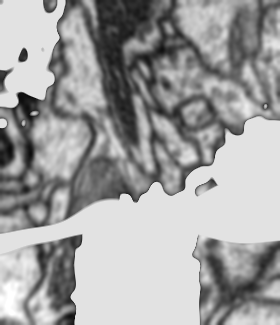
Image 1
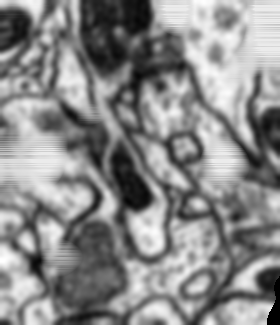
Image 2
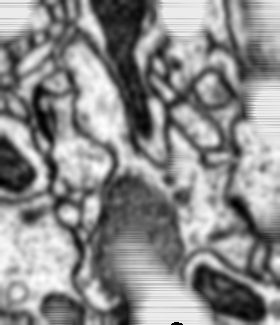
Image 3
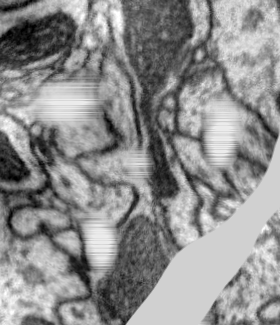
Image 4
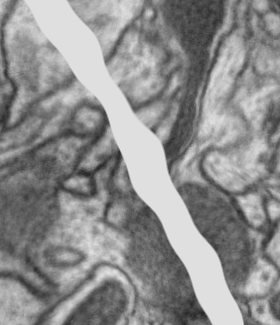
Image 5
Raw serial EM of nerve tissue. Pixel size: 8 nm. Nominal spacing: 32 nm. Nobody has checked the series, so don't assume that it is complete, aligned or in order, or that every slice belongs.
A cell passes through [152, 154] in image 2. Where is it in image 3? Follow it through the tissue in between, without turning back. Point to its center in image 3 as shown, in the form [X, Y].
[204, 133]

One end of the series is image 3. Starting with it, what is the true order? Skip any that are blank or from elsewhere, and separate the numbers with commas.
3, 1, 5, 4, 2

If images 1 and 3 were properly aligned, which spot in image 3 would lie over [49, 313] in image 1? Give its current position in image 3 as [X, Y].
[98, 295]

